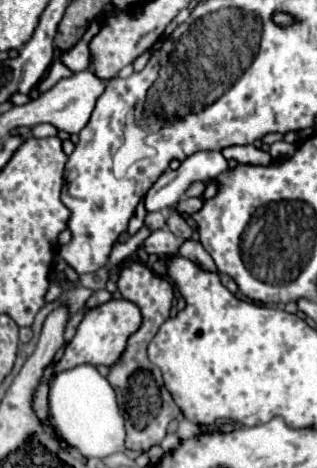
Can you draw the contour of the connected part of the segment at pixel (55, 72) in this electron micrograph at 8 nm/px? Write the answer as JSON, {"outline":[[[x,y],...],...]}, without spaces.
{"outline":[[[56,59],[54,63],[52,63],[52,67],[50,67],[50,71],[48,71],[48,75],[40,81],[40,85],[38,85],[38,89],[40,89],[40,93],[44,93],[44,91],[48,91],[48,89],[52,89],[60,79],[66,79],[66,77],[70,77],[72,75],[72,71],[60,61],[60,59]]]}

